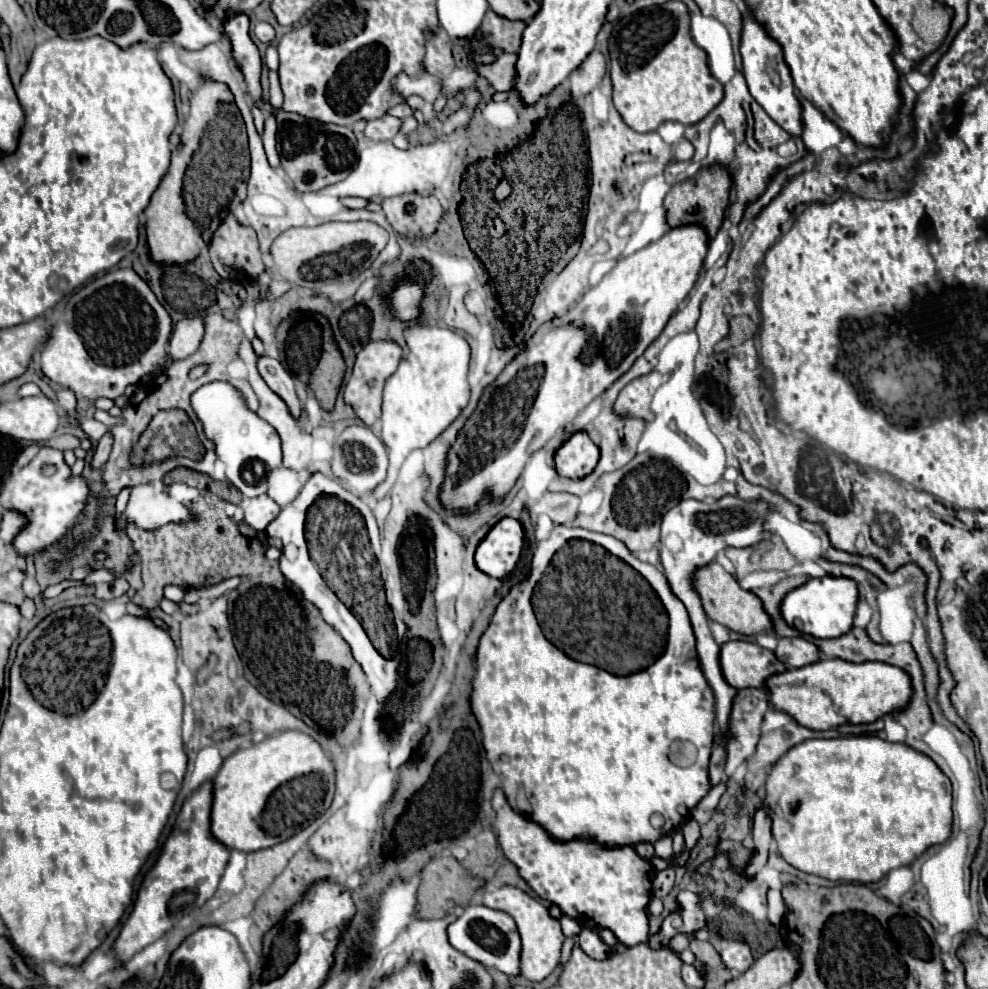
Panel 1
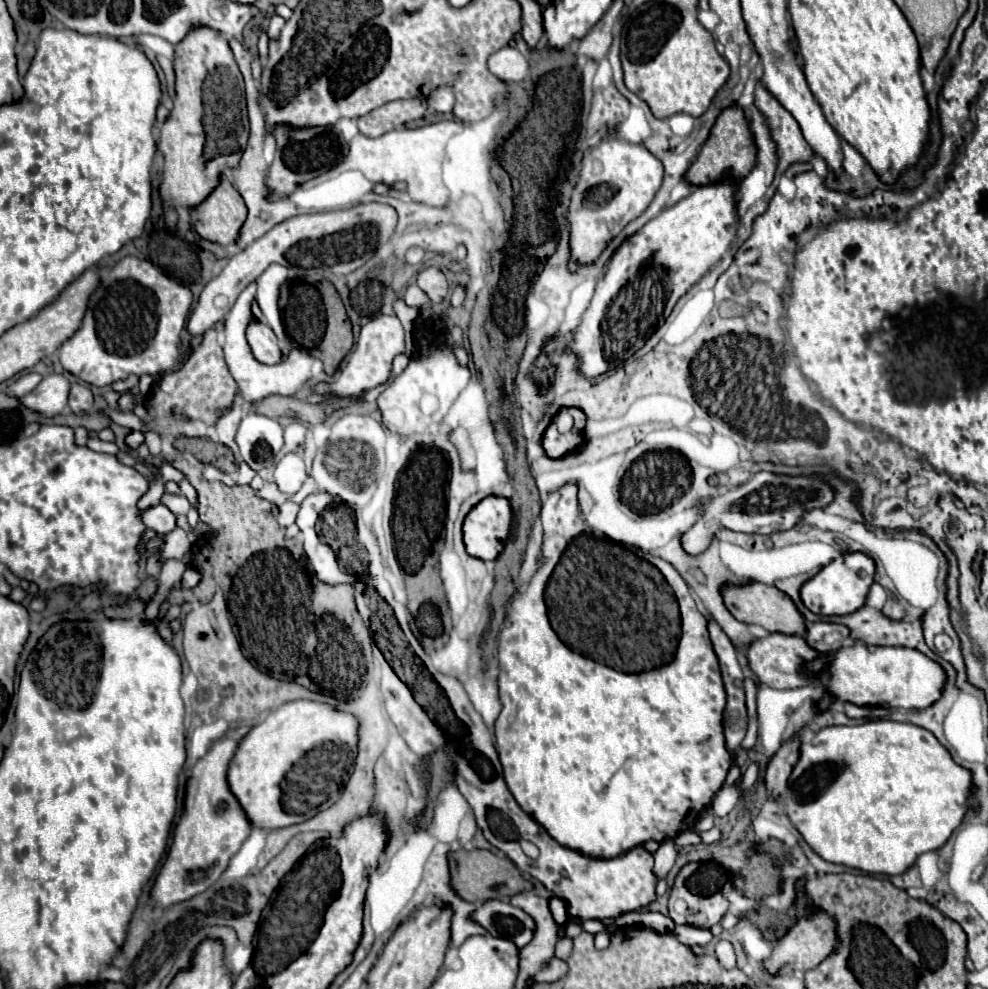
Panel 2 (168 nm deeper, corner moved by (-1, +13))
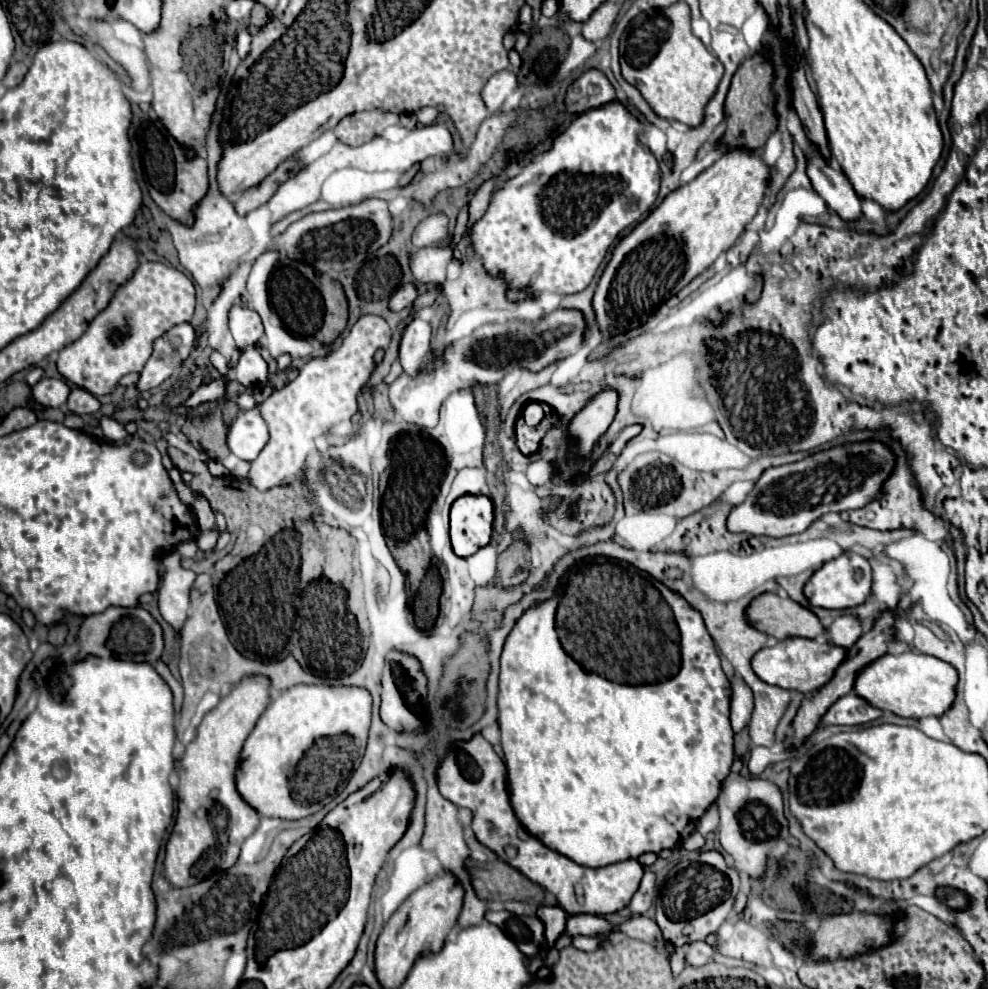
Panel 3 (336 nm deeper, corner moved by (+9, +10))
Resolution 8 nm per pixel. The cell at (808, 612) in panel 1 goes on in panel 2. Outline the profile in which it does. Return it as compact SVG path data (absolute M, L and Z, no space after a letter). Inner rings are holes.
M844 553L842 557L822 567L818 575L814 575L810 581L802 585L802 591L800 591L802 601L810 611L820 615L848 615L864 605L870 585L874 583L874 571L876 567L872 557L864 553Z

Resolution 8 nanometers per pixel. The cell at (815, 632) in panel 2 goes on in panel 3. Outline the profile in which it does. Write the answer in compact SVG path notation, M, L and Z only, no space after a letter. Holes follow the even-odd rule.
M840 616L826 628L826 640L834 646L850 648L860 638L860 632L862 632L860 622L854 622L854 618L850 616Z

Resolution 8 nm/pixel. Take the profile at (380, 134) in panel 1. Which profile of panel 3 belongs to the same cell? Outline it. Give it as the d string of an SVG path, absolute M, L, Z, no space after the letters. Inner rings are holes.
M384 110L356 112L342 118L334 128L334 134L344 144L360 146L380 136L388 126L394 126L394 124L398 124L398 114L392 114L392 112L384 112Z

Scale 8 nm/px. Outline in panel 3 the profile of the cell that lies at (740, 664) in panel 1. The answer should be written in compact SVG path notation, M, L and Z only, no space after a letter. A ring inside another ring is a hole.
M786 638L778 642L772 648L762 648L752 656L752 670L754 674L766 682L780 686L784 690L796 690L802 694L814 692L816 688L824 686L834 670L838 668L838 662L842 662L846 650L828 644L826 640L810 640L810 638Z

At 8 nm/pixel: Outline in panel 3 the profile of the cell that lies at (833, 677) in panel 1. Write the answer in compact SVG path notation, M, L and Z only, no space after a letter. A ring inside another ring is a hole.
M884 654L864 666L854 680L854 694L864 698L870 706L894 712L904 718L922 718L922 716L940 716L944 714L954 700L954 686L958 682L958 672L928 654Z

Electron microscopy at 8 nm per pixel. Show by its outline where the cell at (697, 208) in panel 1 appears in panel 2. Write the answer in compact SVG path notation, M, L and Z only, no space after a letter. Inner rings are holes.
M730 105L722 109L722 113L718 115L708 141L704 143L692 167L688 169L688 181L692 185L710 185L724 179L734 179L740 183L750 173L754 163L756 163L756 145L744 109L740 105Z

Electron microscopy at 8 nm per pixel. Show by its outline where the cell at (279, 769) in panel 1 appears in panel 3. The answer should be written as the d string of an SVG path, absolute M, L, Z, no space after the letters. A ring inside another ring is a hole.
M292 686L278 694L264 714L258 718L254 730L244 742L240 764L236 770L236 790L240 796L264 818L300 820L322 810L336 794L342 784L342 774L354 770L366 748L370 728L372 698L362 688L326 688L326 686Z

